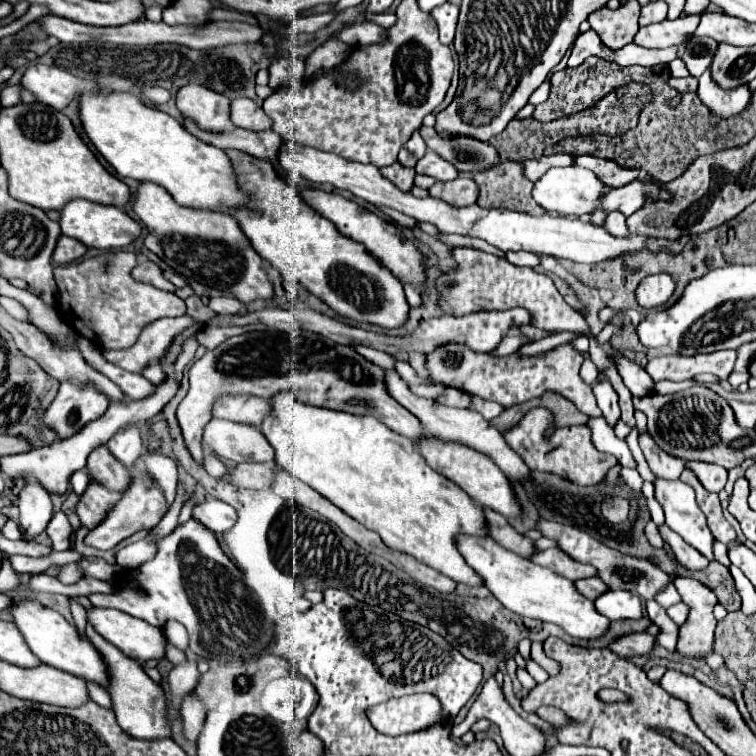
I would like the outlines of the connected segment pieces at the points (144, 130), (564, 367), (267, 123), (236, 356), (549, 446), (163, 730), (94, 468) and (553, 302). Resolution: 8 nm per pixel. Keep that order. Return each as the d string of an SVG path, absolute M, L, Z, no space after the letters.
M105 89L83 95L79 99L79 119L87 139L119 177L159 183L179 205L193 209L231 213L231 207L247 203L235 183L225 151L197 139L171 115L141 103L139 95Z
M447 343L445 347L437 347L437 351L431 351L429 355L441 355L441 371L437 371L437 359L433 363L425 363L425 367L431 373L433 383L441 383L449 387L449 365L453 365L453 383L457 389L477 395L487 401L497 401L505 407L523 403L529 399L543 397L543 393L553 391L569 399L581 413L589 417L599 417L601 409L597 407L595 395L591 391L591 385L587 385L581 375L581 363L585 357L573 349L569 344L559 345L551 351L537 353L537 355L509 355L509 357L495 357L481 351L469 351L469 347L461 347L459 343Z
M233 99L229 117L231 117L233 125L243 127L243 129L251 129L251 131L271 129L271 119L251 99Z
M251 331L231 337L217 349L207 351L199 361L191 365L189 383L189 393L177 409L177 421L185 439L185 447L199 465L203 465L201 435L203 427L211 421L211 407L221 395L231 393L269 399L279 391L295 387L297 397L305 403L335 411L347 411L353 415L373 415L399 435L405 435L413 441L423 437L421 423L413 419L405 407L389 397L385 389L383 369L361 357L349 345L333 343L323 335Z
M533 409L529 415L521 419L517 427L513 427L509 433L505 433L505 441L509 447L513 447L525 465L529 469L557 473L561 477L567 477L573 483L579 485L597 485L603 481L609 467L617 465L617 459L609 453L601 453L591 443L591 431L587 425L573 425L573 427L561 427L557 429L549 439L545 439L545 429L549 429L553 423L553 415L549 415L545 409Z
M87 625L87 639L97 647L101 653L105 667L109 671L109 695L111 695L111 705L113 713L117 717L117 723L125 729L125 733L137 737L137 739L159 739L159 737L169 737L169 723L167 723L167 703L163 689L147 677L147 673L141 669L141 665L135 659L129 659L123 655L117 647L113 647L109 641L105 641L91 625Z
M105 445L97 447L91 455L89 455L89 461L87 461L87 469L91 473L91 477L105 485L107 489L111 491L117 491L117 493L123 493L127 491L133 475L131 471L121 465L117 459L113 459L113 455L109 453L109 449Z
M455 247L455 249L451 249L451 255L457 265L451 271L447 271L435 279L435 289L439 293L437 303L445 315L461 317L461 315L467 315L473 311L483 311L483 309L485 311L491 311L491 309L503 311L503 309L523 307L533 315L533 325L543 331L573 331L573 333L589 337L591 339L591 361L611 381L613 389L617 391L621 419L629 427L635 427L635 417L633 417L635 409L631 403L631 393L623 385L623 379L617 373L615 363L603 353L603 347L597 341L597 337L591 333L591 327L587 325L585 317L579 311L575 311L573 307L569 307L563 297L559 295L559 291L555 289L549 275L537 273L535 269L529 269L529 267L511 265L507 259L499 259L495 255L487 255L483 251L475 251L475 249L467 249L467 247Z

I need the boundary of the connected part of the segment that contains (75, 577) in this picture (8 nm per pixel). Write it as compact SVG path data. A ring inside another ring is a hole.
M67 563L67 565L63 565L61 575L57 575L57 579L59 579L61 583L65 583L65 585L77 583L81 577L83 577L83 571L81 571L81 567L79 567L77 563Z

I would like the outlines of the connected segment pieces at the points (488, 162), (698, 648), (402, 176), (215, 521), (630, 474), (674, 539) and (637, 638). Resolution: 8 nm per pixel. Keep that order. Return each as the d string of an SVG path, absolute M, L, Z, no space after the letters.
M421 127L419 133L427 143L429 151L435 151L445 161L453 163L461 173L485 171L499 163L499 155L489 143L469 137L441 139L441 135L433 127Z
M673 579L677 593L681 595L683 603L689 605L689 617L679 627L677 651L685 657L703 657L713 649L713 631L715 631L715 617L713 605L717 597L705 585L697 583L695 579Z
M393 163L389 167L381 167L379 169L381 175L385 175L385 179L389 179L393 185L397 185L401 191L409 193L413 189L413 179L415 179L415 171L401 167L399 163Z
M217 499L197 503L191 511L191 517L201 521L201 525L209 527L213 533L223 533L229 527L233 527L237 521L235 509L223 501L217 501Z
M623 467L623 469L621 469L621 479L623 479L633 491L641 491L643 479L641 479L641 475L639 475L635 469L627 469L627 467Z
M661 525L661 527L659 527L659 533L661 533L663 541L669 543L669 547L673 549L677 561L679 561L683 567L693 569L693 571L707 567L707 559L705 559L697 549L689 547L689 543L685 543L685 541L683 541L675 531L671 531L667 525Z
M629 633L629 635L617 637L615 641L611 641L609 649L613 653L617 653L619 657L631 659L631 657L637 657L637 655L649 655L651 649L653 649L653 643L655 643L653 635L647 635L647 633Z

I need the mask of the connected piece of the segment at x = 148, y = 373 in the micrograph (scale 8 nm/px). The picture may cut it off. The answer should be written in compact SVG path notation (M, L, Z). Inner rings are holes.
M151 363L151 365L149 365L149 369L145 369L145 371L143 371L143 375L145 375L153 385L163 383L163 381L165 381L165 377L167 377L167 375L165 375L165 371L163 371L163 367L161 367L159 363L155 363L155 365Z

